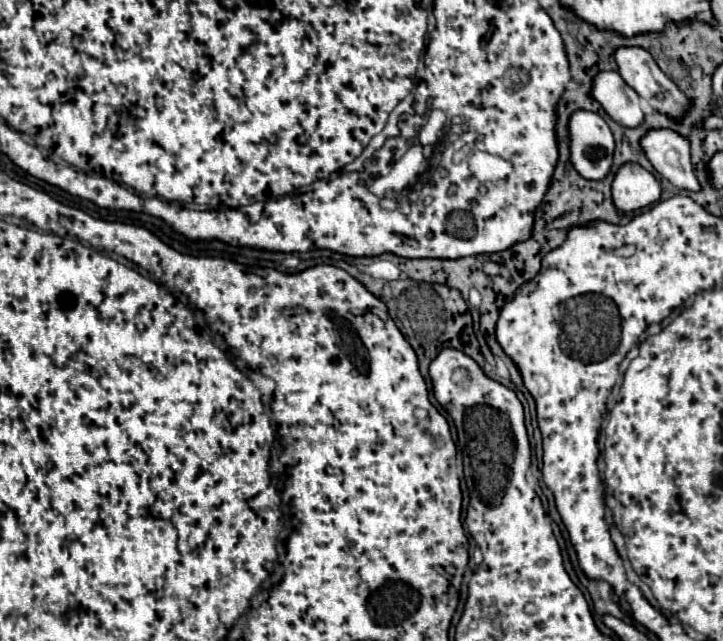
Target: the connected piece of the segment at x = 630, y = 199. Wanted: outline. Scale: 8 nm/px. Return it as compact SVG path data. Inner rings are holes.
M623 164L613 180L611 194L619 214L649 206L661 198L661 182L639 164Z

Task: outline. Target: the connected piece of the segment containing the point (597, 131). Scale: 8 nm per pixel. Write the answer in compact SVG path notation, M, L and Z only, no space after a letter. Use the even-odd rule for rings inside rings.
M577 110L569 120L571 162L575 170L589 180L601 180L613 164L615 140L607 122L587 110Z

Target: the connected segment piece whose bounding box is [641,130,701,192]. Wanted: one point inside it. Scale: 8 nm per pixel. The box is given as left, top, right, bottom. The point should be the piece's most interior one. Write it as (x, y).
(669, 153)

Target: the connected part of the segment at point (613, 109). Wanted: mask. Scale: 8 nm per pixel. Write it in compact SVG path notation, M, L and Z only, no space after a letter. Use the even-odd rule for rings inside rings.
M599 72L593 80L591 96L621 126L637 128L645 118L637 92L625 84L619 72Z

